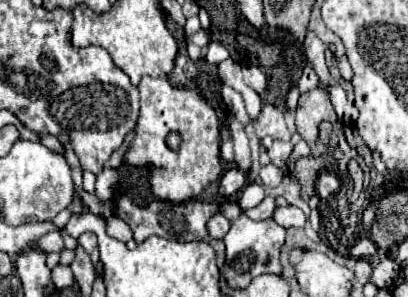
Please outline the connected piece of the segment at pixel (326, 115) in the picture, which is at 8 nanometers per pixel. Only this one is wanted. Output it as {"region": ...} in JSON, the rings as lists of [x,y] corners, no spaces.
{"region":[[[316,87],[308,93],[302,93],[298,107],[296,107],[298,133],[312,147],[314,157],[328,151],[328,145],[324,145],[320,141],[320,135],[318,135],[318,125],[322,121],[330,121],[332,125],[336,125],[336,113],[332,109],[332,103],[330,103],[326,91],[322,87]]]}

